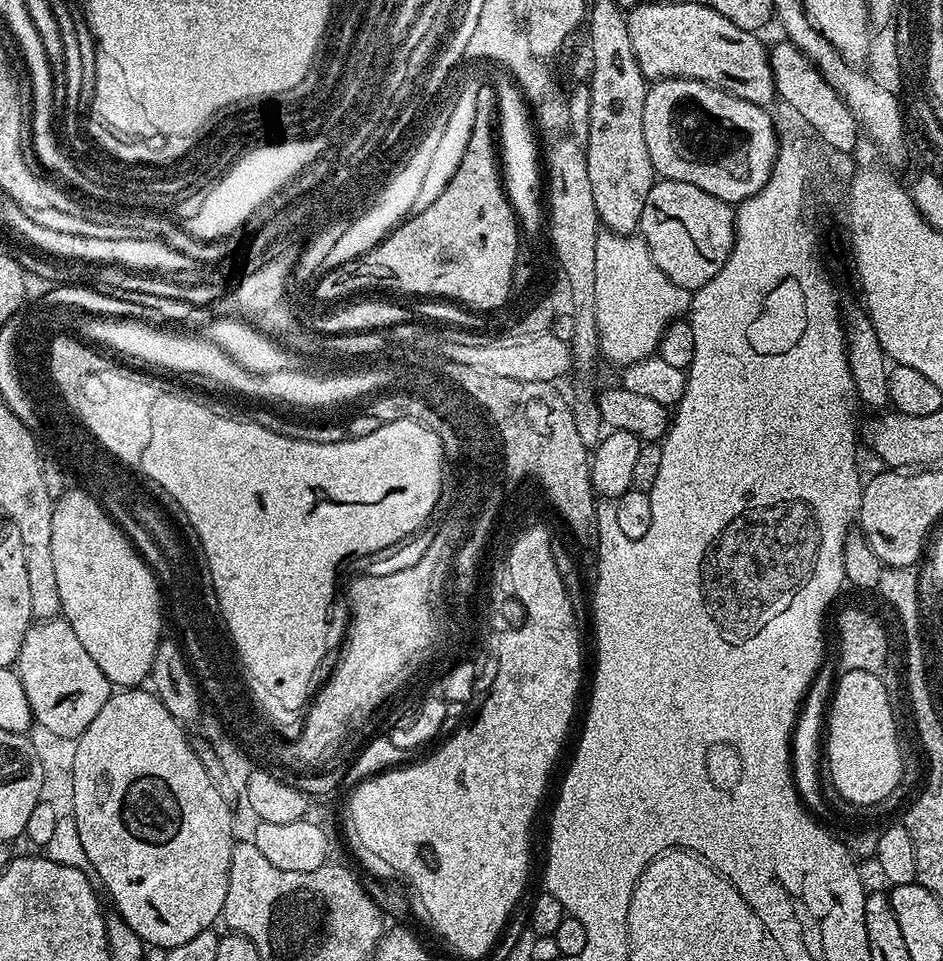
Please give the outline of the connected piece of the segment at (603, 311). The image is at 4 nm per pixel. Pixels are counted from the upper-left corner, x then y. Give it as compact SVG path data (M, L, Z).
M601 231L597 238L597 250L595 251L595 265L597 266L596 277L594 278L594 290L596 291L597 304L597 328L600 331L600 356L612 364L620 364L619 366L627 366L644 360L647 356L653 355L660 347L660 339L664 331L668 329L669 324L681 319L689 311L690 293L685 288L674 286L674 282L670 282L670 278L666 278L666 274L662 274L662 270L658 270L658 266L654 262L654 258L650 254L650 250L646 246L643 238L636 234L621 234L618 232Z

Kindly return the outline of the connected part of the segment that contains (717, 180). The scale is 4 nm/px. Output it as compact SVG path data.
M666 78L649 83L642 134L657 177L690 182L722 202L739 206L770 178L776 165L776 128L763 104L746 102L701 80Z

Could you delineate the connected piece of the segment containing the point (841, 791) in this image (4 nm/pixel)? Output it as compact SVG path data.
M853 672L847 679L835 681L830 707L826 712L826 776L832 779L836 792L848 804L880 804L889 799L888 790L896 783L899 760L893 731L898 727L897 713L884 697L880 683L863 672Z

